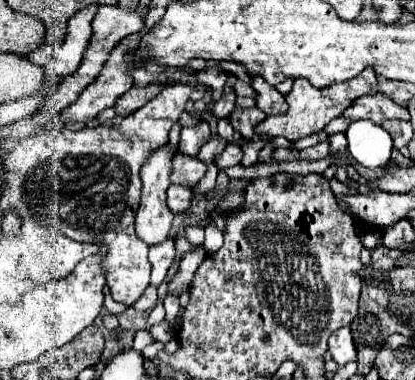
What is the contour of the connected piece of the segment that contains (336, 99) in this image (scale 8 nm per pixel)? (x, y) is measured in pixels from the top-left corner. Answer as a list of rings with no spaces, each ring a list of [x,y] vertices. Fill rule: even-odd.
[[[372,69],[362,71],[358,77],[354,77],[350,81],[344,81],[344,83],[338,83],[338,85],[332,85],[332,87],[324,87],[324,89],[316,89],[308,81],[296,79],[292,93],[286,95],[286,101],[290,105],[288,115],[266,117],[266,121],[256,127],[256,135],[286,137],[290,141],[296,141],[300,137],[308,137],[316,131],[322,131],[334,117],[340,117],[358,97],[374,95],[374,93],[378,93],[378,79],[376,79],[376,73]]]

